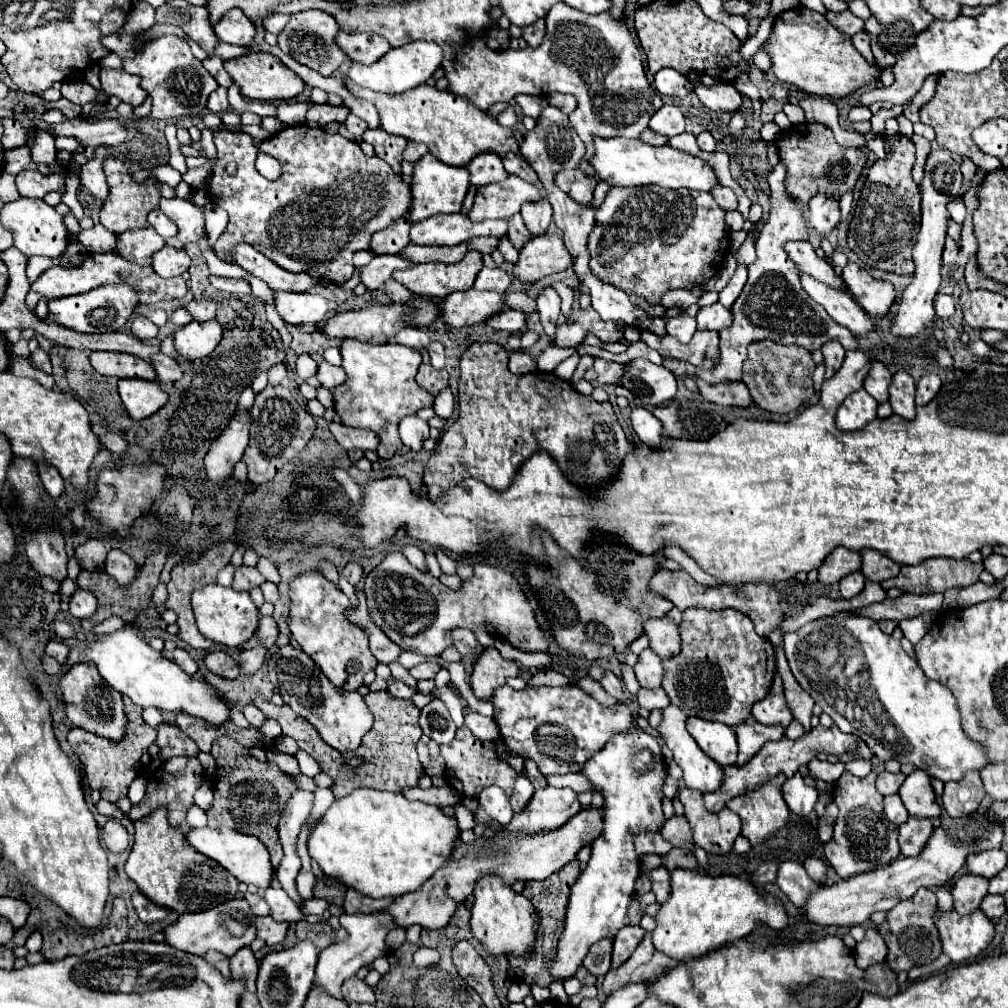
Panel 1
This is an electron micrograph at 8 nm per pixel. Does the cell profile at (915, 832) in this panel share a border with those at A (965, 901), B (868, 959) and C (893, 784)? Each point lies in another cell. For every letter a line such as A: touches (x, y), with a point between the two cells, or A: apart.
A: apart
B: apart
C: apart

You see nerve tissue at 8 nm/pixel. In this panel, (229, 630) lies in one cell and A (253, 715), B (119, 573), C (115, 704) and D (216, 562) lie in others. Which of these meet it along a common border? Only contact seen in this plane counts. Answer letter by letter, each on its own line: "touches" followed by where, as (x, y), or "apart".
A: apart
B: apart
C: apart
D: touches (194, 614)

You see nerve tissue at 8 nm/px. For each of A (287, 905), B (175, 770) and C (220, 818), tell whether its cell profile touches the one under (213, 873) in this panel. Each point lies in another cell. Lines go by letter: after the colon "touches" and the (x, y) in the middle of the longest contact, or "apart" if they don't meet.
A: apart
B: touches (166, 817)
C: apart

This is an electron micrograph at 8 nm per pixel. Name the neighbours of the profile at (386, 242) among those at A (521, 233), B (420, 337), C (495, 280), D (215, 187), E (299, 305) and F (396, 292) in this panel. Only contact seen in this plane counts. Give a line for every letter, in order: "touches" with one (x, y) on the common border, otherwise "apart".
A: apart
B: apart
C: apart
D: touches (384, 229)
E: apart
F: apart

